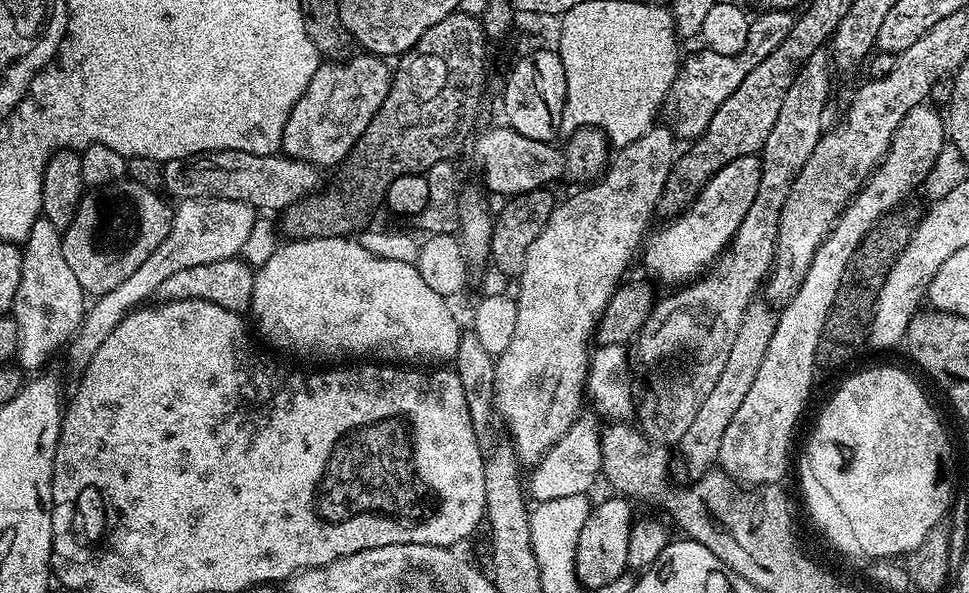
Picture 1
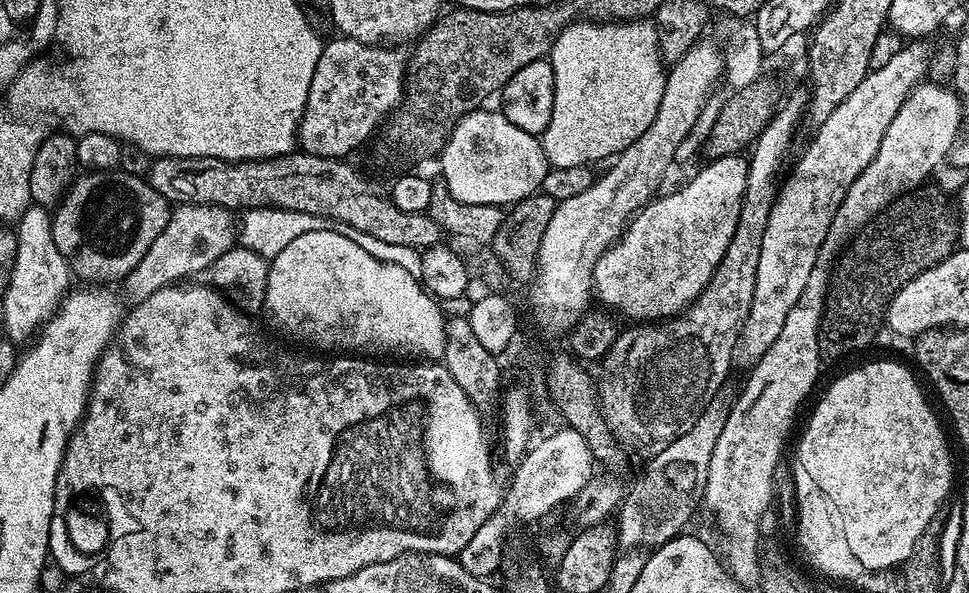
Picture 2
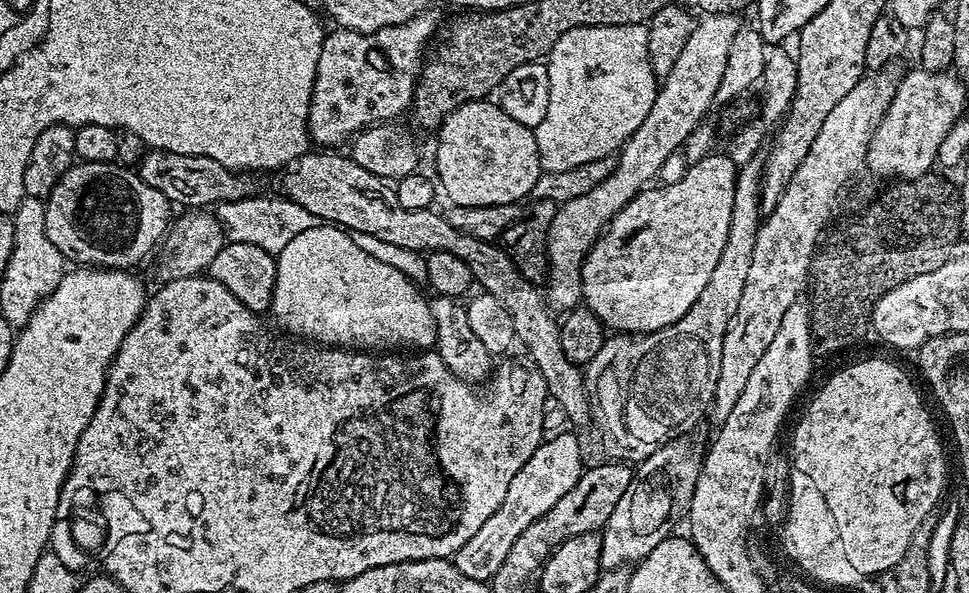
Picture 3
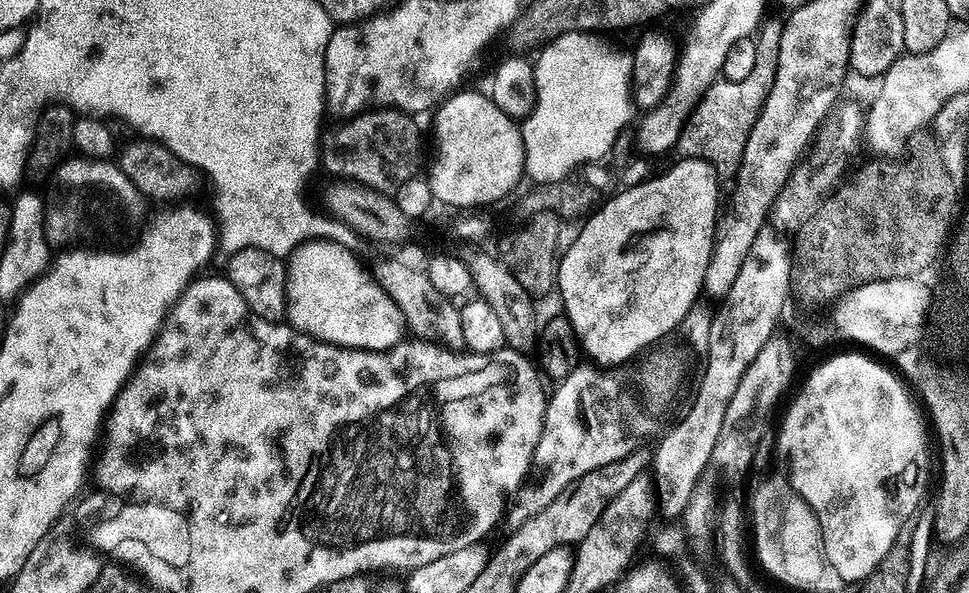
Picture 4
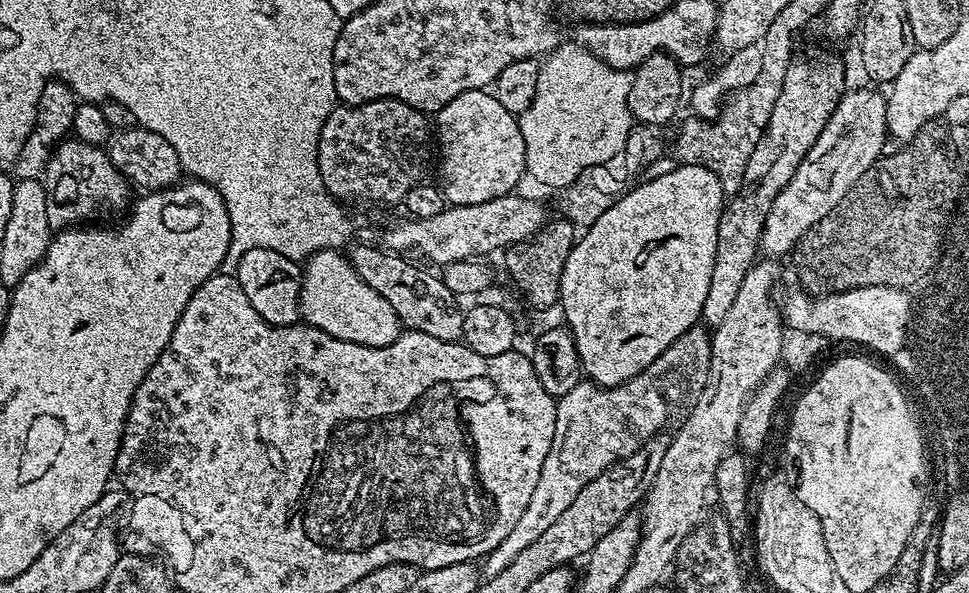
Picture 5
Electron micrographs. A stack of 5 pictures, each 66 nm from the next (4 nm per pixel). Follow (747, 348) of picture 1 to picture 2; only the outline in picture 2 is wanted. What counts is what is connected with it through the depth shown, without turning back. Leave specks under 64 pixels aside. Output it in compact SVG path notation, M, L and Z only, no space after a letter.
M721 394L713 398L692 420L690 430L674 442L663 445L660 452L644 468L644 474L637 478L632 484L632 489L626 492L623 501L618 509L620 516L620 528L618 527L618 540L624 546L659 546L666 543L667 540L675 540L677 536L685 531L684 528L692 520L692 511L696 508L696 503L701 503L704 487L707 482L707 471L710 470L710 458L713 457L714 445L722 435L722 426L726 426L728 409L730 407L729 397Z

